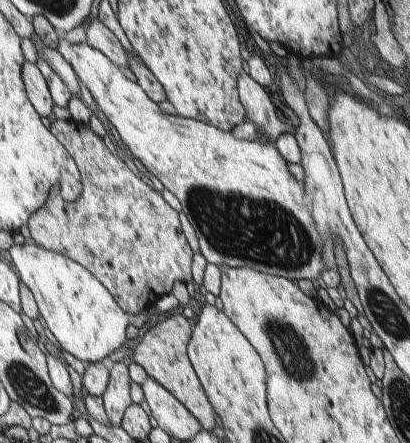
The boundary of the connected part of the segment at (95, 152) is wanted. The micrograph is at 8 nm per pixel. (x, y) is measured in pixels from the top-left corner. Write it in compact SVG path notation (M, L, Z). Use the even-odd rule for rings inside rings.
M57 119L50 128L76 160L84 177L85 189L77 202L66 201L61 192L52 193L46 205L29 219L28 227L33 241L47 250L70 256L87 267L132 315L154 307L163 295L172 294L176 283L190 281L195 251L183 230L181 213L144 179L140 179L130 169L132 165L129 162L128 167L126 163L122 163L120 157L126 155L116 156L110 153L104 139L98 137L88 125L71 119Z

